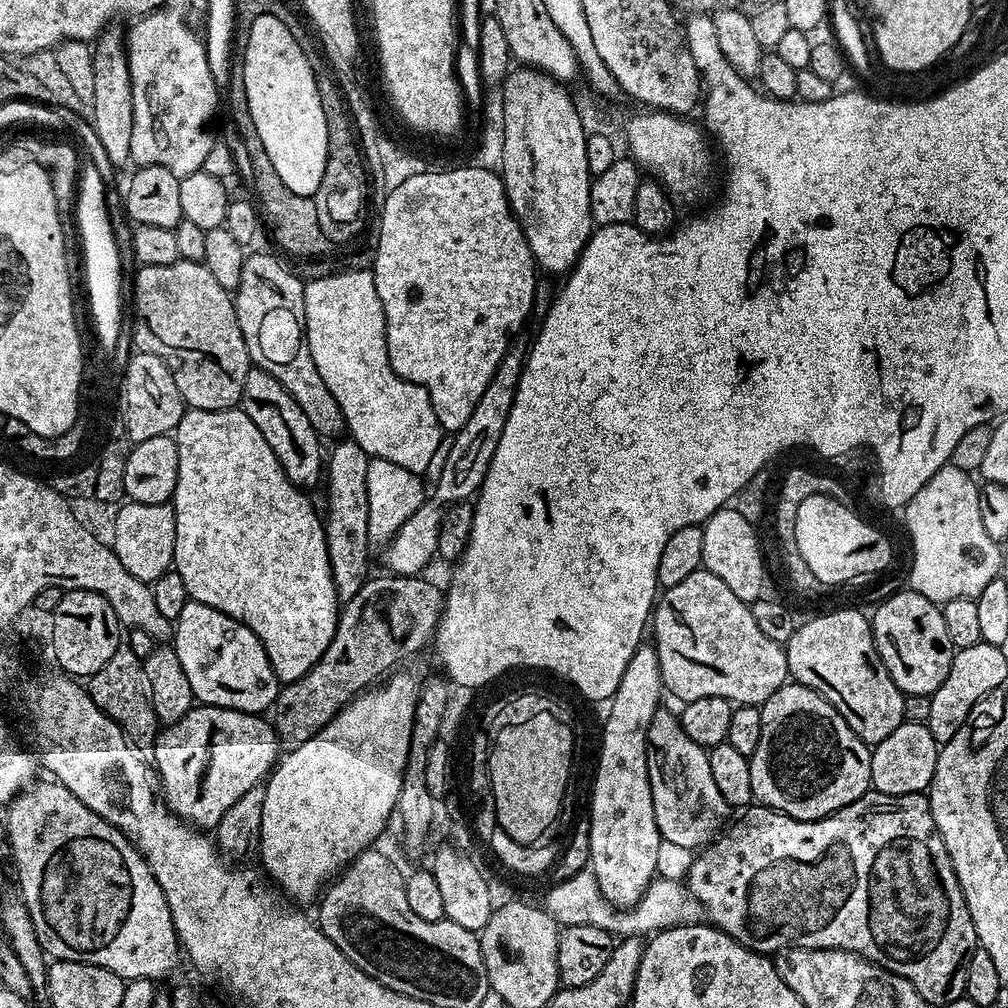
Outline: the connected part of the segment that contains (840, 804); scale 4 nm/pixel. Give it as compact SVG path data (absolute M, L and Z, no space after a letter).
M786 682L765 704L759 705L762 714L762 738L758 738L758 750L750 757L750 786L753 797L763 807L774 808L793 816L796 820L820 820L839 808L845 808L859 796L869 791L872 782L872 748L864 743L854 730L814 690L804 684Z

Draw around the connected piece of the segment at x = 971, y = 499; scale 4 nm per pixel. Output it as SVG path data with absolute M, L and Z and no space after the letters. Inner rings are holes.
M949 462L937 470L934 478L930 478L930 482L926 482L903 509L902 516L912 535L911 591L942 606L954 598L975 600L992 580L1001 575L1001 545L982 530L979 497L977 481Z

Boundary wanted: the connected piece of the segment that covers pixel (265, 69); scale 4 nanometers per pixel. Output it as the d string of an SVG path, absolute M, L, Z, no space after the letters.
M262 14L250 26L249 41L246 42L245 92L250 104L250 115L256 117L256 125L264 138L266 152L272 156L272 164L280 171L278 178L287 182L296 192L316 192L322 182L328 158L328 135L326 117L323 114L318 86L314 78L311 59L296 41L295 31L277 16Z

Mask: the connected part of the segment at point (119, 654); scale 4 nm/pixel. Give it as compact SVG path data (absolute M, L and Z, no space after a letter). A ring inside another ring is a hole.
M127 646L114 650L114 655L102 670L87 677L86 691L88 696L109 716L123 732L129 745L155 745L158 735L158 717L154 714L152 698L148 695L148 686L144 682L144 665Z

